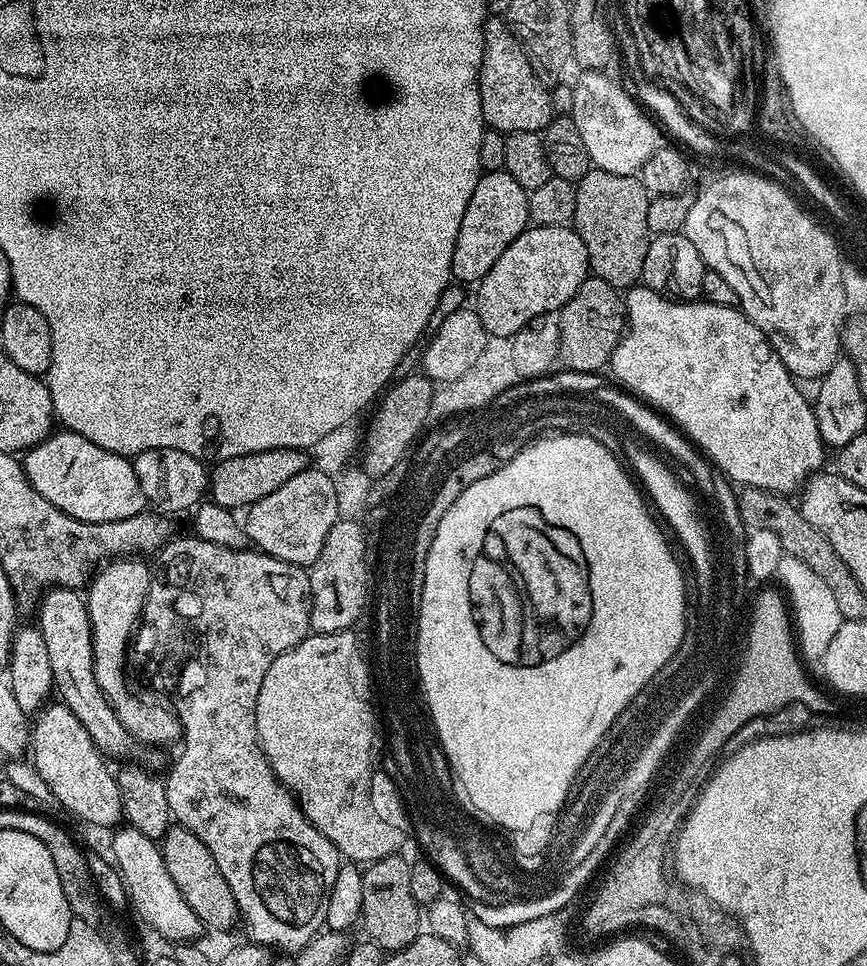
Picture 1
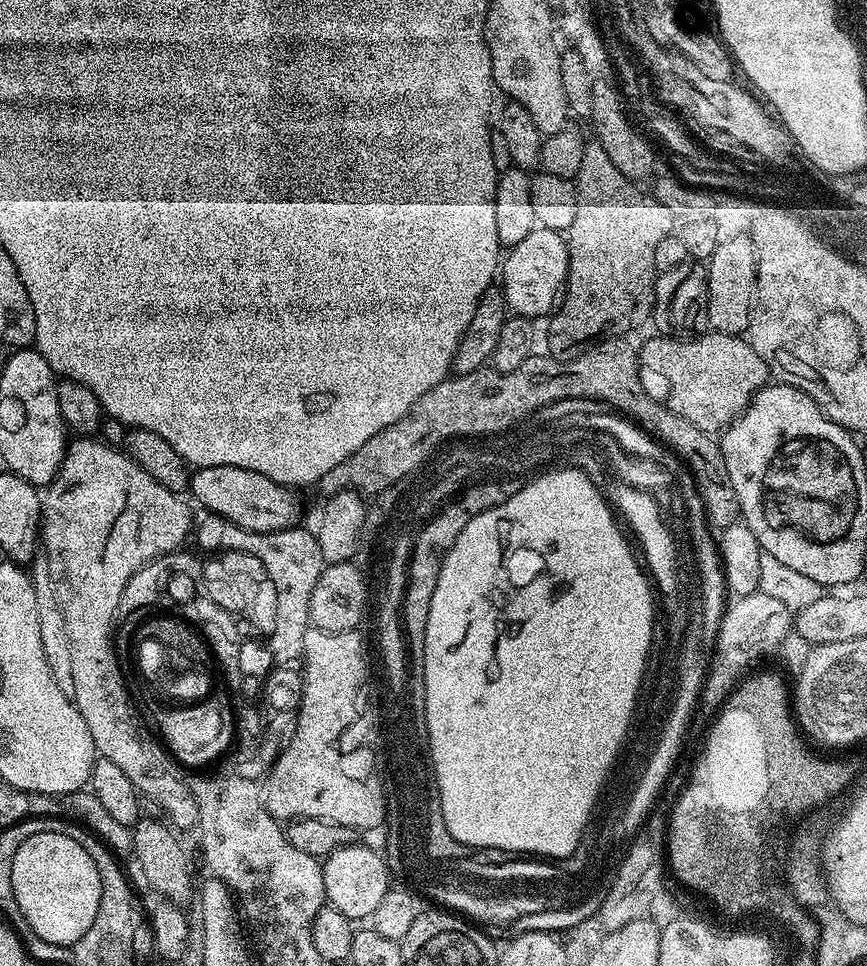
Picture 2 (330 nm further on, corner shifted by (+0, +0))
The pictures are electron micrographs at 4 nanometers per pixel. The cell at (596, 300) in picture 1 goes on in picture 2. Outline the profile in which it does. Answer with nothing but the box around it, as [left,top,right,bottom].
[638,330,769,434]

